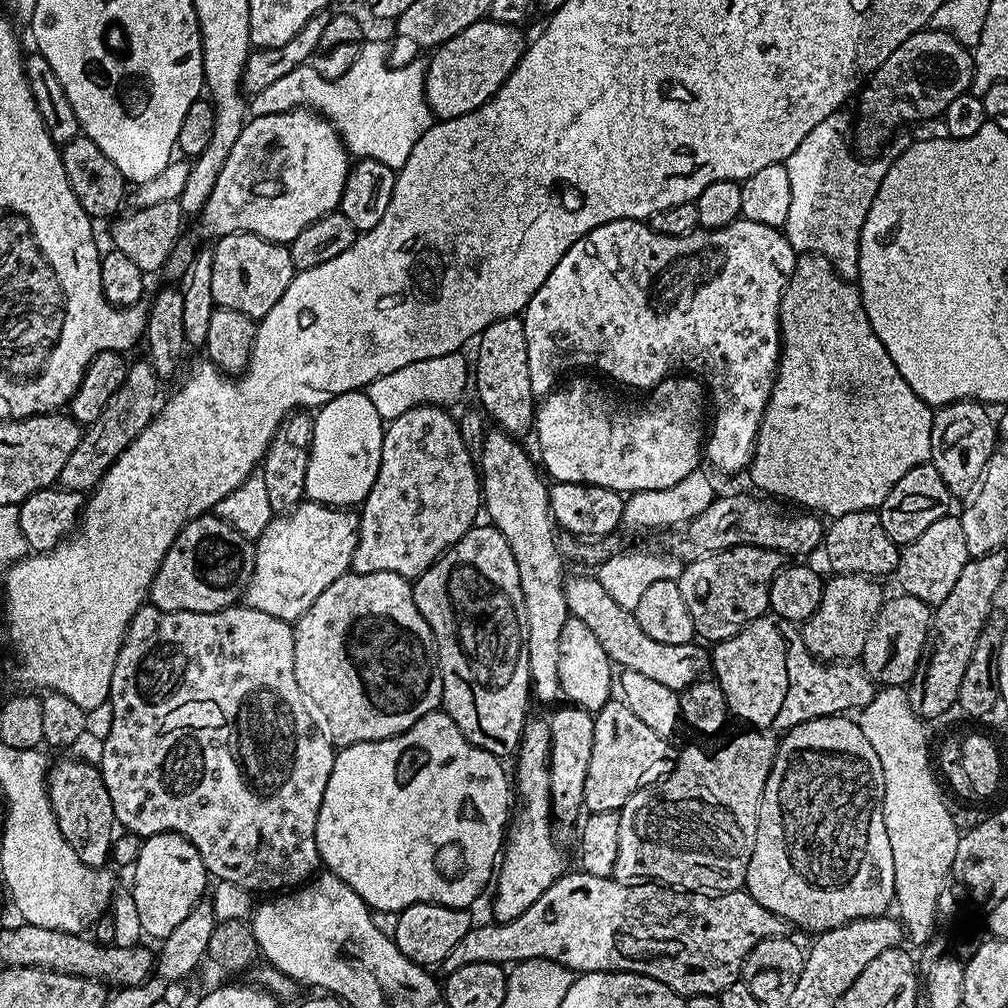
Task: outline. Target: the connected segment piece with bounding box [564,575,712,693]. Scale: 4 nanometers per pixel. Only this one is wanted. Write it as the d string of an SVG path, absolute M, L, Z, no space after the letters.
M569 575L564 582L564 593L569 617L586 622L587 628L597 636L598 643L602 650L606 650L613 665L619 666L623 671L643 674L645 678L651 678L662 686L670 686L670 690L679 693L686 686L709 675L712 657L709 649L703 648L703 643L671 644L658 642L658 638L650 638L650 634L642 630L639 615L633 609L618 606L618 602L614 602L614 598L606 594L606 586L602 586L595 575Z

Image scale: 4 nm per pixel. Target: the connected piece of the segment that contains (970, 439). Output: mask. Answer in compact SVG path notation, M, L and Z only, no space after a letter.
M955 400L952 404L939 405L932 413L930 462L953 497L967 497L980 484L988 460L997 451L998 424L988 412L991 411L975 400Z

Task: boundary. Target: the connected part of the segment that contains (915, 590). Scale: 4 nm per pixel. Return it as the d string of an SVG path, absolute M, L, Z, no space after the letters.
M947 514L931 523L914 541L901 547L900 561L894 573L894 580L900 583L899 591L905 596L913 596L930 606L946 602L954 582L962 575L962 566L969 562L966 550L966 535L962 530L959 515Z

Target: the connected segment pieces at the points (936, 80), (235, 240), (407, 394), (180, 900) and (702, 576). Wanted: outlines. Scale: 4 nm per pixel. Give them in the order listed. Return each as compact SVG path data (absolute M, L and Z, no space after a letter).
M921 30L906 38L878 70L869 75L858 93L860 113L854 116L854 148L872 158L880 147L893 139L894 133L911 120L943 117L946 106L972 86L974 56L950 34Z
M231 232L229 236L219 237L212 248L212 273L210 274L210 290L214 290L214 302L221 308L242 310L242 314L253 318L262 318L272 309L274 302L286 294L286 286L290 286L297 269L292 264L291 247L276 244L261 236L249 232Z
M459 352L412 362L409 366L375 379L364 391L373 403L374 410L377 410L386 422L420 404L451 407L463 396L467 384L468 387L470 384L470 366L469 363L467 366L463 356L464 354Z
M163 832L147 837L141 843L140 853L136 855L131 872L130 895L138 910L140 931L145 937L169 936L176 926L185 921L186 914L190 914L190 910L194 910L194 906L200 903L205 895L204 887L210 881L204 858L187 838L179 836L177 832Z
M753 544L734 546L684 564L678 583L682 602L686 602L686 610L690 610L692 615L696 636L705 641L719 642L738 634L750 622L765 615L769 611L770 586L785 564L781 553Z

